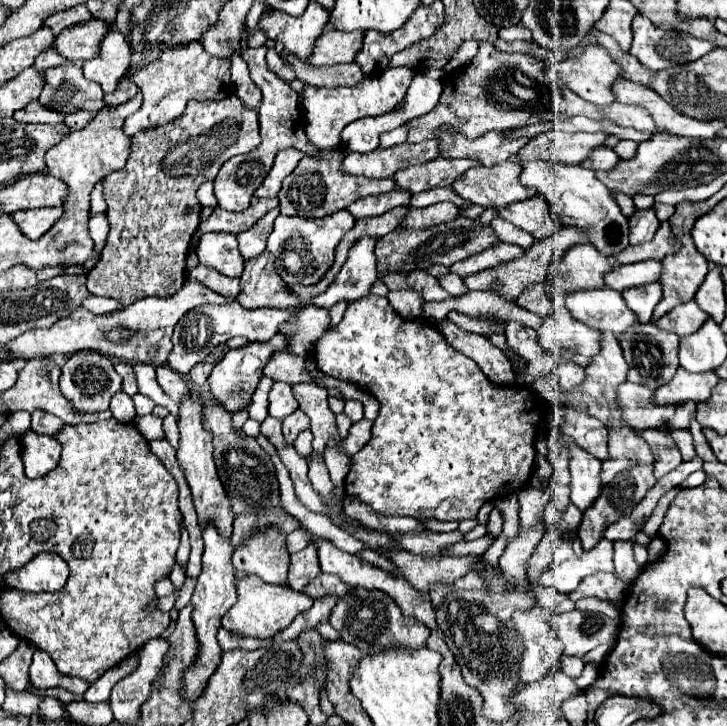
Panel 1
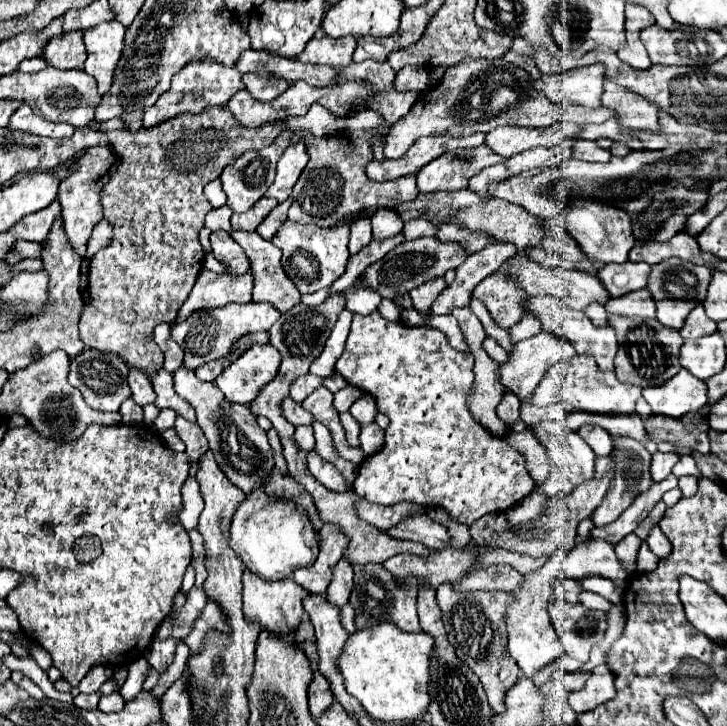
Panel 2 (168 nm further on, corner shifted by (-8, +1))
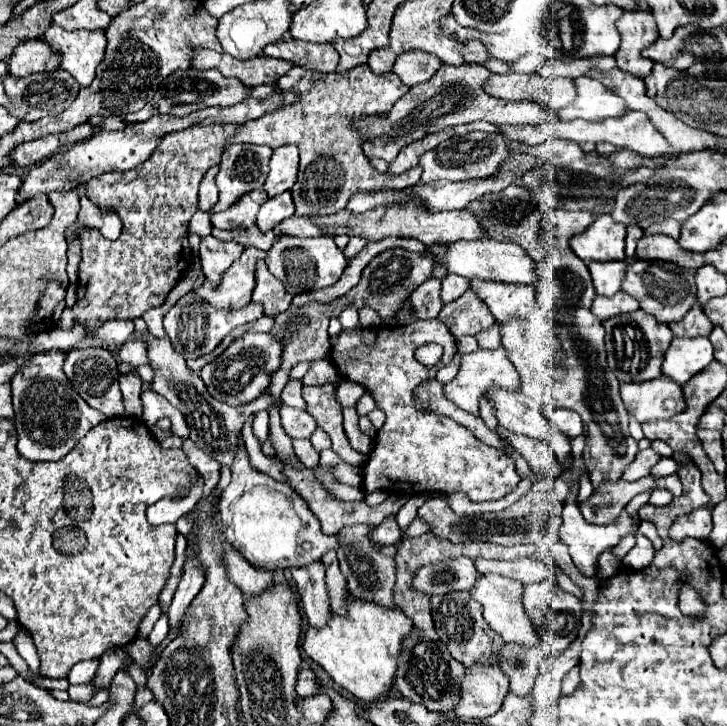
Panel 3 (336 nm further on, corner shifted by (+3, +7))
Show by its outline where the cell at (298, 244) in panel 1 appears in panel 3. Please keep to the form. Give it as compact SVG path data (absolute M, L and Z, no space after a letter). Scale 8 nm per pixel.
M318 236L318 238L288 238L276 240L276 244L268 250L266 260L268 270L284 284L286 292L296 296L310 290L328 288L342 276L346 268L346 258L342 250L334 244L334 238L330 236Z

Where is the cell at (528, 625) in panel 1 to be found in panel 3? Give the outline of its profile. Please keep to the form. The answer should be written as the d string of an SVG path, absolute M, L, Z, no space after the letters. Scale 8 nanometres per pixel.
M484 574L470 588L470 596L482 604L484 620L490 624L492 630L500 632L504 642L518 642L518 644L524 644L528 648L536 646L540 642L540 638L536 636L536 632L532 628L532 622L528 620L528 616L524 616L524 608L520 604L520 596L522 596L520 582L508 580L504 576L496 576L496 574Z

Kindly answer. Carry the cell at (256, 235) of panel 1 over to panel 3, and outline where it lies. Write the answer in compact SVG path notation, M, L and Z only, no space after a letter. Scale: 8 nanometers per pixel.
M290 190L288 192L282 192L280 196L274 196L274 198L268 198L260 212L258 212L258 228L264 228L264 232L268 228L274 228L276 224L280 224L282 220L286 220L288 216L294 214L294 202L292 202L292 194Z

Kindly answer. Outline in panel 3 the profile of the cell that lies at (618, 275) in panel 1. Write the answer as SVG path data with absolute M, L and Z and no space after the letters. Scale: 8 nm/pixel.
M588 262L588 270L594 280L596 294L600 296L612 296L620 290L622 278L624 278L624 268L628 262Z

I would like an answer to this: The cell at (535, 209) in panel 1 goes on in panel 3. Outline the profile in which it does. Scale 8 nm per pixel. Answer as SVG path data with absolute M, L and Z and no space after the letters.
M410 200L404 204L396 204L396 206L388 206L388 208L378 208L372 212L364 212L364 214L356 214L356 216L348 216L348 212L340 210L332 216L290 216L288 220L280 222L276 228L268 230L268 232L260 232L256 226L252 228L238 228L238 230L212 230L214 238L220 240L236 240L242 246L256 246L260 250L270 250L274 240L280 236L338 236L338 234L346 234L346 236L362 236L368 242L378 242L382 238L388 236L400 236L400 238L416 238L420 240L424 246L432 244L432 242L452 242L452 240L476 240L476 238L486 238L484 230L478 226L476 216L472 216L466 210L452 210L452 212L434 212L428 214L428 210L418 202L418 200Z

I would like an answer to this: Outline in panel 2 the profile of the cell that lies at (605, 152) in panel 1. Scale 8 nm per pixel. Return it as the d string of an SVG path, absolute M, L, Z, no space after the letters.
M577 140L575 142L575 158L587 160L587 162L607 162L611 158L611 152L605 148L599 148L595 142Z

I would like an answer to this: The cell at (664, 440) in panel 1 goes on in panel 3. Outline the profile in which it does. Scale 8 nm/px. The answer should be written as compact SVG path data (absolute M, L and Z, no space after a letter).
M648 448L648 450L640 450L640 452L636 454L634 462L624 470L622 478L624 478L624 480L630 480L630 482L640 480L640 478L644 478L644 476L650 474L650 468L652 468L658 460L660 460L660 456L658 456L652 448Z

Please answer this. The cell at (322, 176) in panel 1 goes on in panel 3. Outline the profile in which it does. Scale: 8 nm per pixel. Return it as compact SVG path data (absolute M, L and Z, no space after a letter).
M366 64L342 74L308 72L306 68L292 66L290 72L284 74L276 84L282 90L296 92L298 100L290 106L264 114L260 120L250 120L248 124L242 124L240 128L236 128L236 134L230 138L228 146L268 144L275 150L286 144L296 144L300 148L300 172L292 188L296 214L334 214L346 208L352 194L404 190L420 180L420 166L400 176L380 174L374 166L370 166L364 152L360 152L360 140L356 140L356 132L348 128L348 124L352 124L352 120L358 120L360 116L376 116L380 112L388 112L408 92L408 86L404 86L394 72L376 76Z

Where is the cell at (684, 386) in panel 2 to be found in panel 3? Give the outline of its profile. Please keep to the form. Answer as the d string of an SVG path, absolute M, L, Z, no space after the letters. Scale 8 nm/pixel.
M666 376L650 382L622 382L620 396L628 416L636 418L640 424L648 420L666 420L684 410L680 386L672 384L672 380L666 380Z

